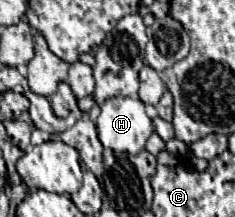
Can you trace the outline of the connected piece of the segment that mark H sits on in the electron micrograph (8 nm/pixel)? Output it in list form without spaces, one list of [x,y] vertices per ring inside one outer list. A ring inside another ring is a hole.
[[[114,97],[106,101],[96,127],[104,147],[132,155],[144,149],[148,137],[154,131],[152,119],[144,111],[144,103],[130,97]]]

